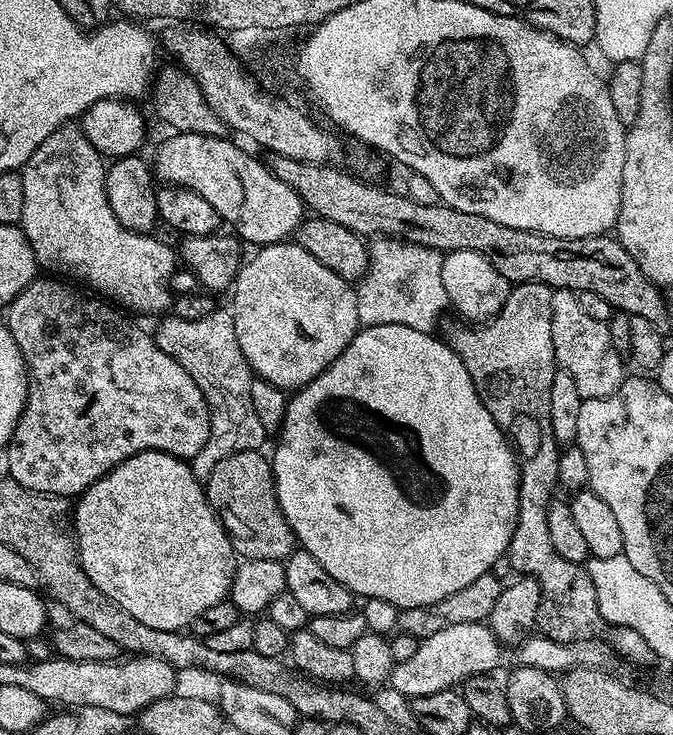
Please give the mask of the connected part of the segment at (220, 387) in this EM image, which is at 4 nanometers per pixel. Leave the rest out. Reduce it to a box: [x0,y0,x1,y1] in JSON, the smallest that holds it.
[154,310,266,481]

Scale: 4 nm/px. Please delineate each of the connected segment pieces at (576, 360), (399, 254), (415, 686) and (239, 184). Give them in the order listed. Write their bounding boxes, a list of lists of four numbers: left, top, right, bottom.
[[550,288,626,398],[355,236,449,332],[390,622,505,698],[154,134,306,246]]

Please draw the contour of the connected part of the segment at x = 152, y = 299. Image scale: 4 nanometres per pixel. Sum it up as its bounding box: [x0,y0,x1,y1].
[19,122,178,316]

